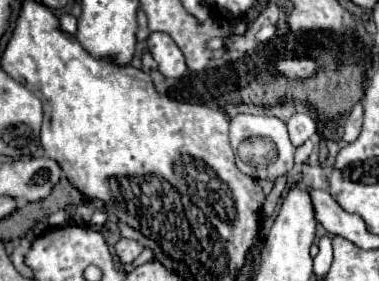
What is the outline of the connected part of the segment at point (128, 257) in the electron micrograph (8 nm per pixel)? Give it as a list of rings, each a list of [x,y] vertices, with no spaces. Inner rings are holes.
[[[122,237],[122,239],[116,243],[116,253],[120,255],[122,263],[132,263],[142,251],[144,251],[144,247],[142,247],[138,241],[134,241],[134,239],[124,239],[124,237]]]

